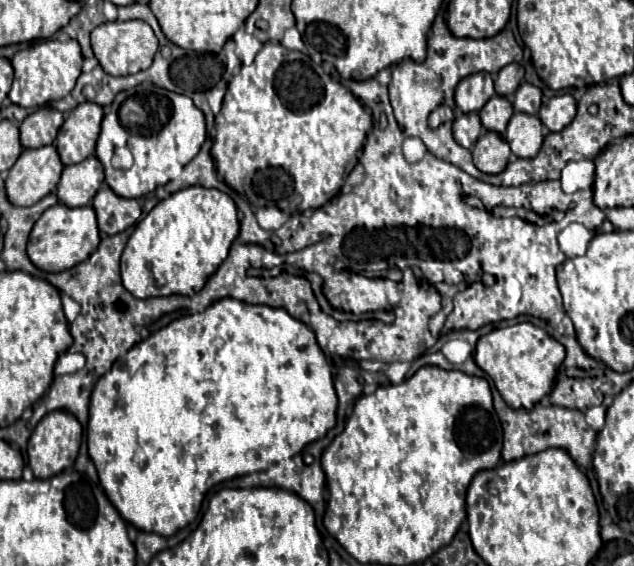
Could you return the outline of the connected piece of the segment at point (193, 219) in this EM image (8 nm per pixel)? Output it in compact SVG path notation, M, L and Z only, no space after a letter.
M199 185L181 189L173 193L169 199L159 201L151 209L151 213L135 225L135 231L129 237L125 251L121 255L123 287L139 299L167 297L167 295L191 297L193 293L199 293L205 287L205 281L219 269L237 237L239 237L237 207L227 193L219 189L205 189Z

